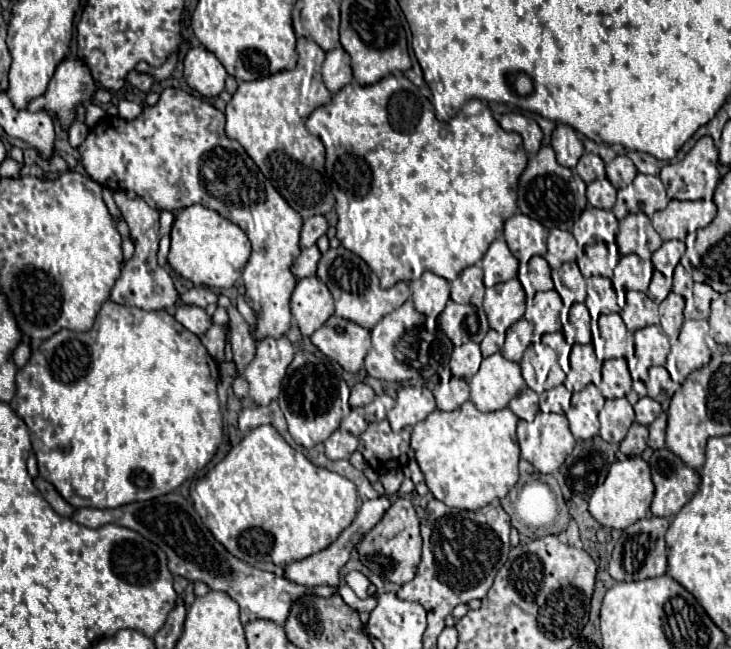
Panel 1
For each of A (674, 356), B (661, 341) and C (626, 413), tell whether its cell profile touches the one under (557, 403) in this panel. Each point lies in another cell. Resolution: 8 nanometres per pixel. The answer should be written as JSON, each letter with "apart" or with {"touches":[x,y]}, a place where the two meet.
{"A":"apart","B":"apart","C":"apart"}

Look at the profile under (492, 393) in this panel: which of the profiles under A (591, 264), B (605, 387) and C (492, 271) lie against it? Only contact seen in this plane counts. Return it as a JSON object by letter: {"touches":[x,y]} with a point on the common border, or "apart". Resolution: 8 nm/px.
{"A":"apart","B":"apart","C":"apart"}

